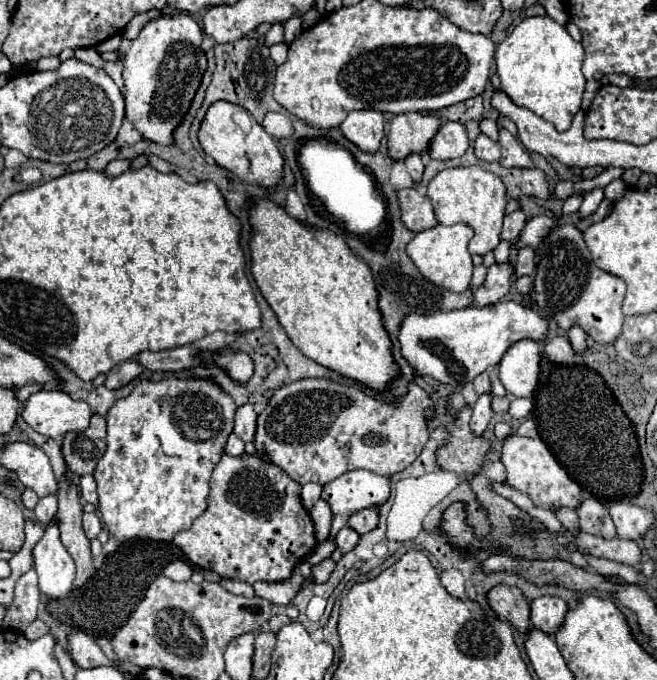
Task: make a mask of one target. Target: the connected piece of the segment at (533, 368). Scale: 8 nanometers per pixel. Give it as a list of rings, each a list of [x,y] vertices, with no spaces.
[[[532,339],[516,341],[498,363],[504,389],[518,398],[532,398],[538,383],[540,347]]]

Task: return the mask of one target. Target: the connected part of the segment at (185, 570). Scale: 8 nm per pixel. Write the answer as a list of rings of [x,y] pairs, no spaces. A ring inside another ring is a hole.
[[[166,565],[164,575],[170,577],[172,581],[188,581],[192,577],[192,567],[188,565]]]

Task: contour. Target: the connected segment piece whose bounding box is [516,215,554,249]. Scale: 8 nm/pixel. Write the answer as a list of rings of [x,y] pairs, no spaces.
[[[542,215],[542,217],[534,217],[526,223],[526,227],[522,229],[518,241],[516,241],[516,249],[522,249],[522,247],[536,247],[546,235],[548,235],[548,229],[554,225],[554,219]]]

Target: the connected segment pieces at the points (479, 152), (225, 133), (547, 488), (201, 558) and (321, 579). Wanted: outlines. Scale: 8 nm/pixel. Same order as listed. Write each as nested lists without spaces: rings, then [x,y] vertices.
[[[480,133],[476,143],[474,143],[474,153],[482,161],[498,161],[500,159],[500,145],[496,141],[492,141],[490,137]]]
[[[216,101],[206,111],[200,129],[198,141],[206,155],[210,155],[216,165],[232,171],[242,181],[252,185],[262,185],[274,189],[282,179],[282,155],[274,139],[264,131],[264,127],[242,107],[228,101]]]
[[[516,433],[508,435],[502,445],[502,459],[506,467],[506,483],[516,487],[518,491],[530,495],[534,505],[540,505],[544,509],[554,509],[560,505],[566,505],[574,509],[580,503],[580,487],[568,477],[568,473],[556,463],[554,455],[548,451],[542,439],[530,439],[520,437]]]
[[[246,453],[240,457],[224,455],[212,473],[210,485],[212,489],[210,489],[208,509],[204,511],[204,515],[200,515],[188,531],[180,531],[174,537],[174,543],[184,551],[190,563],[214,571],[220,577],[238,579],[252,585],[256,581],[290,579],[296,565],[316,549],[318,541],[314,535],[314,523],[300,499],[302,487],[296,481],[292,481],[288,473],[284,473],[284,469],[268,461],[262,461],[256,455],[246,455]]]
[[[330,557],[324,559],[322,563],[318,563],[318,565],[312,567],[312,579],[314,579],[316,583],[326,583],[334,567],[336,567],[336,561],[332,561]]]

